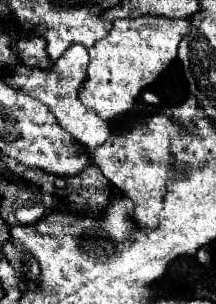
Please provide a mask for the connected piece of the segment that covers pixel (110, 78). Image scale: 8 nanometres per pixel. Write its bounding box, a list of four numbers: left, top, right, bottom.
[78,17,188,121]

